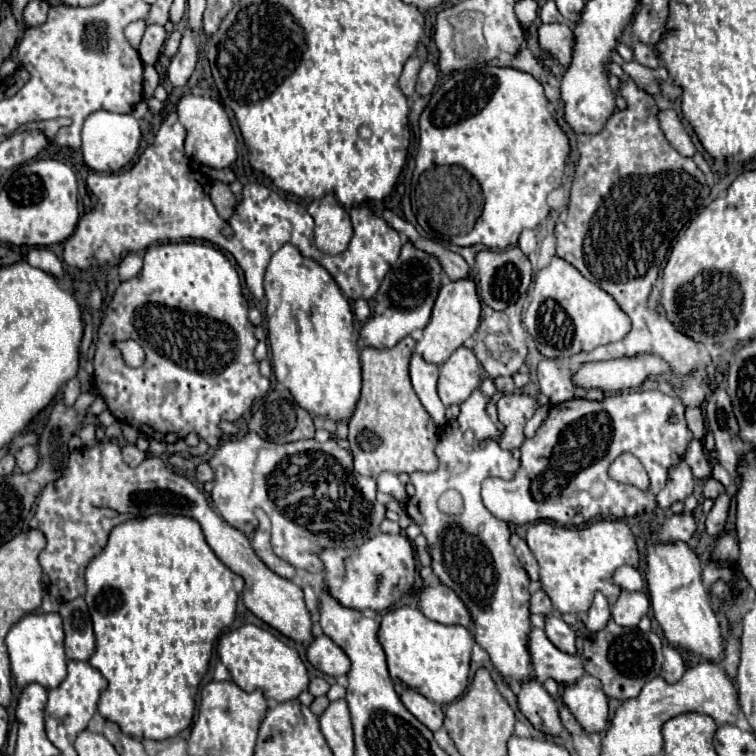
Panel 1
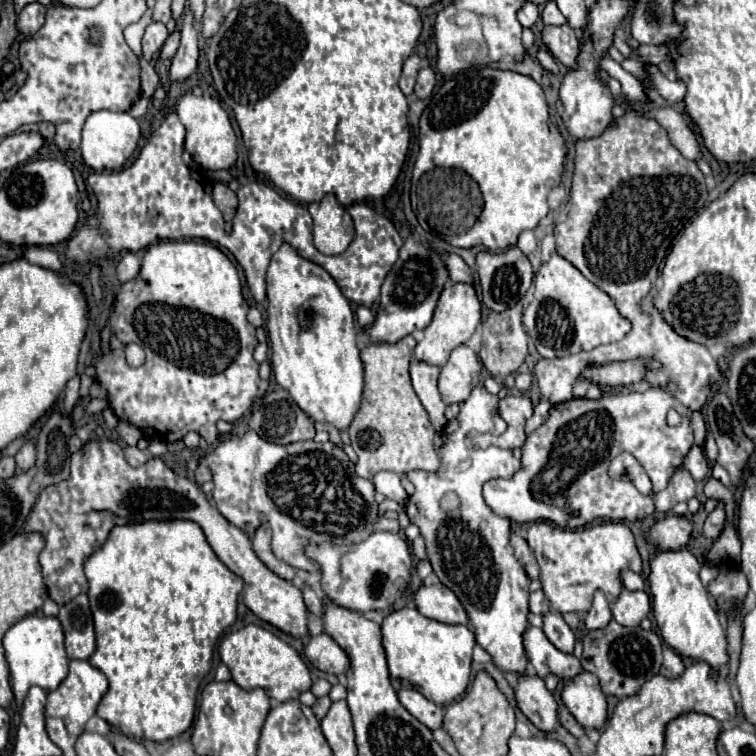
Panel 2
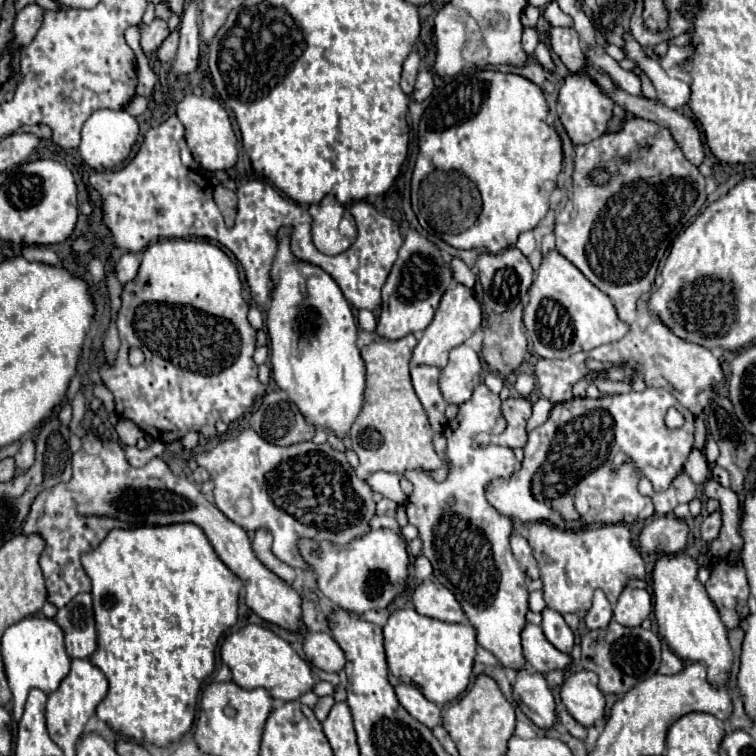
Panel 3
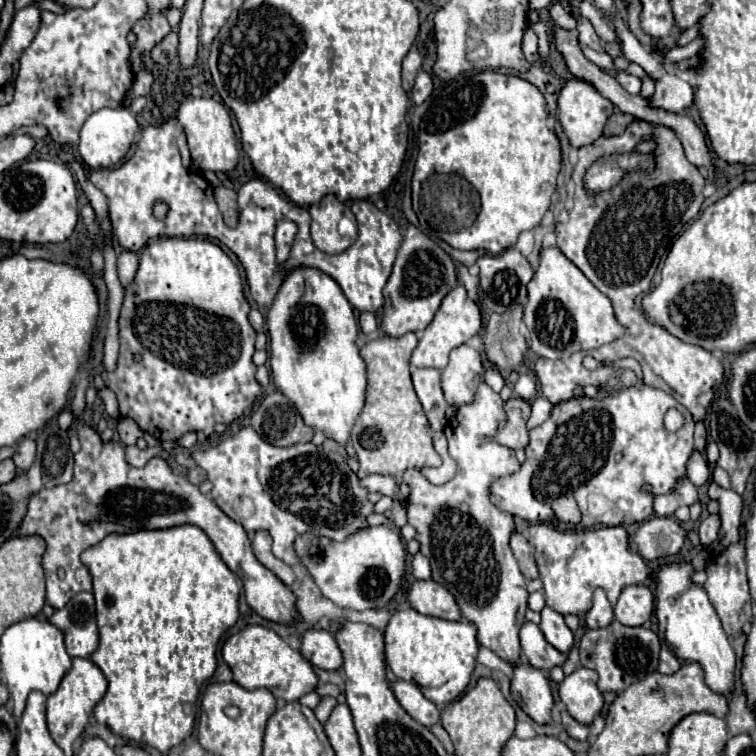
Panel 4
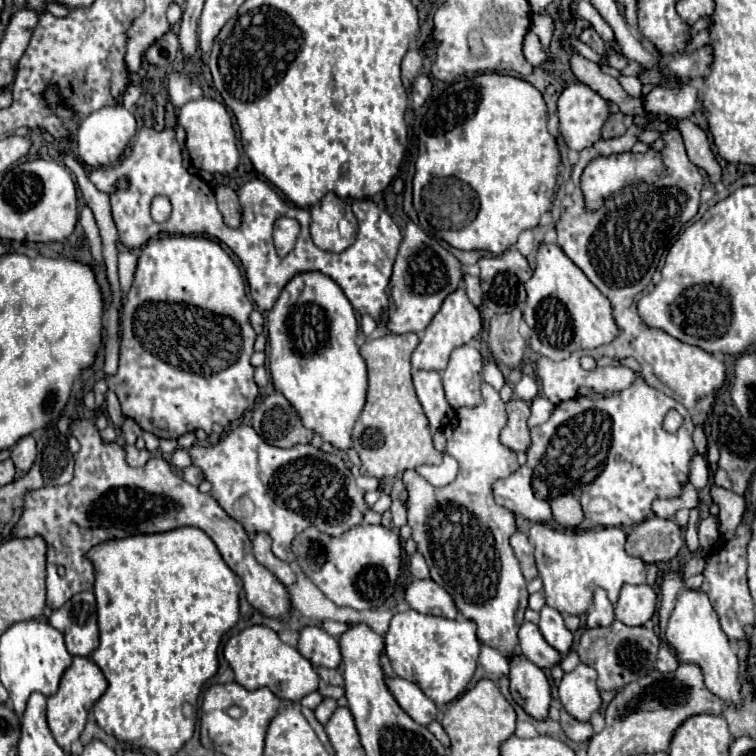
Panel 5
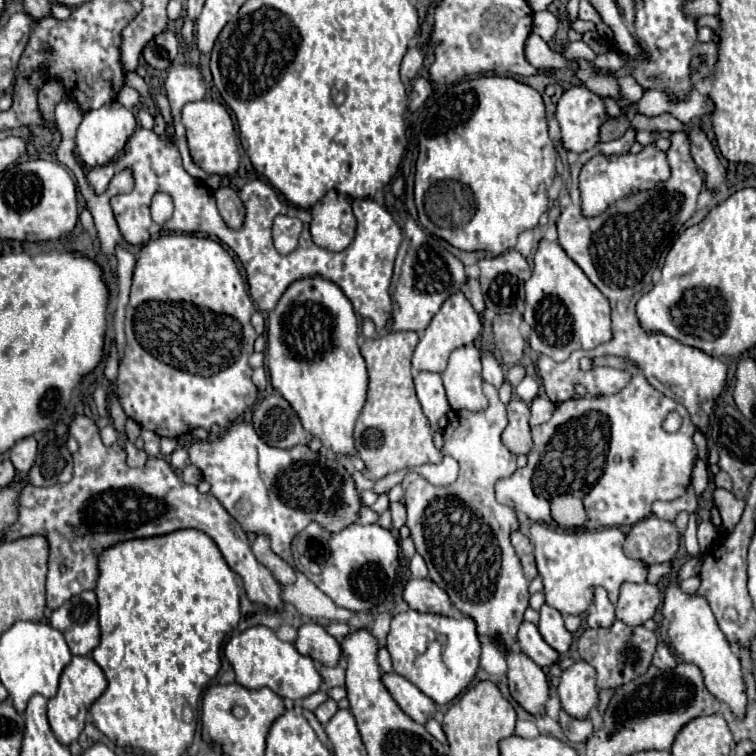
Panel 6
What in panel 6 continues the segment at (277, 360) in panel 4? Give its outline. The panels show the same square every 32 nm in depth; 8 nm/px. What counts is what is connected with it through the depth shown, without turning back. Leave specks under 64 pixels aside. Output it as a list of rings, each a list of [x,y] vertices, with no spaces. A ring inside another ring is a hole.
[[[320,276],[308,280],[296,280],[296,284],[292,284],[288,292],[284,292],[278,306],[268,316],[266,358],[268,358],[268,372],[274,390],[288,400],[292,410],[298,414],[304,430],[308,430],[332,452],[346,456],[356,454],[352,430],[366,402],[366,390],[368,390],[366,364],[364,358],[360,356],[356,338],[358,338],[358,318],[354,314],[350,300],[344,296],[344,292],[340,292],[340,288],[336,288],[336,284]]]

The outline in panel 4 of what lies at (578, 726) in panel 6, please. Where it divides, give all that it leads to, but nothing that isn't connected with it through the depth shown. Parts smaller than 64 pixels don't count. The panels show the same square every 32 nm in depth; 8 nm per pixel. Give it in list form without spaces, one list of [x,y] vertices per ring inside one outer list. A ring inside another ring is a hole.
[[[562,710],[562,726],[564,726],[566,734],[570,738],[574,738],[574,740],[586,740],[590,736],[590,726],[588,724],[580,724],[566,710]]]

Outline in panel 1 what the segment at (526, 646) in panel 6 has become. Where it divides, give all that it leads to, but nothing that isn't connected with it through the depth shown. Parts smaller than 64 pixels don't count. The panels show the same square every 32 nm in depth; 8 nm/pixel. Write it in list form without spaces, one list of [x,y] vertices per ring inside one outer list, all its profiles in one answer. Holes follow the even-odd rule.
[[[532,628],[528,634],[528,652],[538,680],[554,678],[558,684],[572,684],[584,674],[584,666],[578,656],[560,652],[540,628]]]

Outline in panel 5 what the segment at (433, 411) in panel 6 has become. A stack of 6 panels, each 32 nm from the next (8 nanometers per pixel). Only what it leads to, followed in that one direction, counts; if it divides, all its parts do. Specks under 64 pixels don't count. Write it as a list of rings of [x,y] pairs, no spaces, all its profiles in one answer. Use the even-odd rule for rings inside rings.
[[[414,370],[412,378],[414,378],[414,388],[416,388],[418,400],[424,408],[424,414],[430,420],[432,430],[438,430],[442,426],[442,418],[446,416],[446,410],[448,410],[440,374],[432,372],[432,370]]]

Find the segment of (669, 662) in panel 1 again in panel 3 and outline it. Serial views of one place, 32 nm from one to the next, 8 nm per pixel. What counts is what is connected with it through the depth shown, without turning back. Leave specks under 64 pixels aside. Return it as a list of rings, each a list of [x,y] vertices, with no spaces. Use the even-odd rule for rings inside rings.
[[[664,644],[664,648],[662,648],[662,664],[660,664],[660,674],[676,674],[676,672],[680,672],[680,668],[684,668],[684,664],[682,664],[682,660]]]

